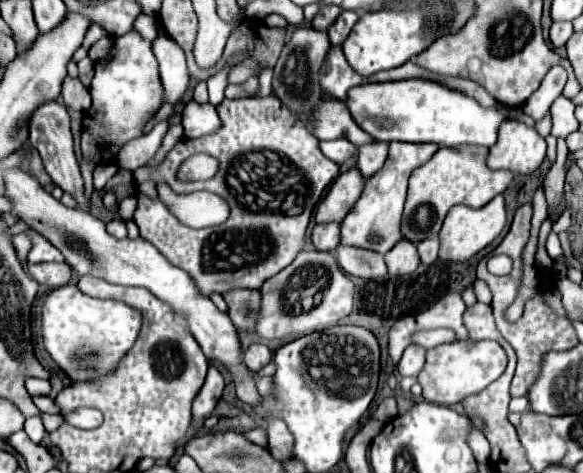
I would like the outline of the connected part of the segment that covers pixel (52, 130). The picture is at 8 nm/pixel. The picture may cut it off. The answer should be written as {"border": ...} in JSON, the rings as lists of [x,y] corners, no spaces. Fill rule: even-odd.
{"border":[[[47,102],[41,108],[37,108],[33,118],[31,118],[31,126],[29,126],[29,142],[41,154],[43,166],[45,166],[47,174],[51,176],[51,180],[57,186],[61,186],[63,192],[69,192],[69,194],[75,196],[79,210],[87,210],[89,212],[89,206],[85,204],[85,196],[83,196],[83,178],[81,178],[79,164],[75,160],[75,154],[73,154],[71,118],[67,114],[67,108],[57,104],[57,102]]]}

